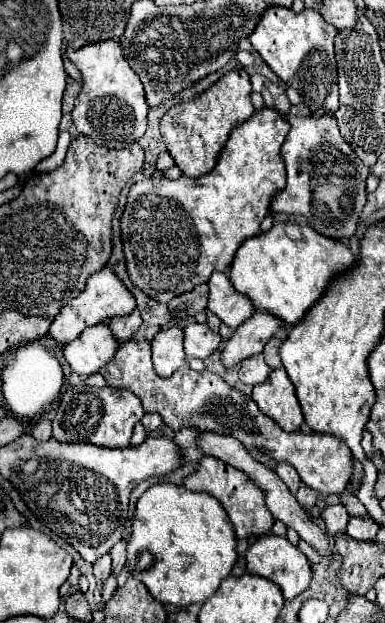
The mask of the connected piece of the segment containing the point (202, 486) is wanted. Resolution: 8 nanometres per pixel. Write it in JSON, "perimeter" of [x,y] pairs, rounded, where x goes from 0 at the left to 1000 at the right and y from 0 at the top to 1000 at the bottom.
{"perimeter":[[[530,732],[519,738],[519,748],[504,761],[494,761],[483,770],[478,770],[478,780],[488,787],[509,787],[509,790],[540,790],[551,793],[587,819],[592,831],[603,835],[608,841],[608,851],[613,851],[613,860],[618,864],[644,864],[644,860],[681,860],[681,857],[696,857],[706,851],[706,841],[712,841],[712,831],[701,825],[701,819],[691,815],[691,806],[686,806],[686,790],[618,751],[566,738],[566,735],[551,735],[551,732]]]}

